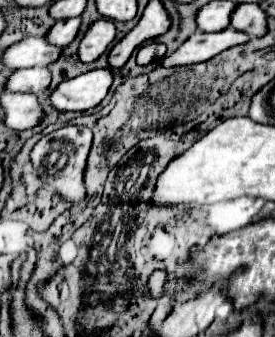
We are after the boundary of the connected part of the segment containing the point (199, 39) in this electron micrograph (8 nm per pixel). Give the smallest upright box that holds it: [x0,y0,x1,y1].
[160,26,250,68]

